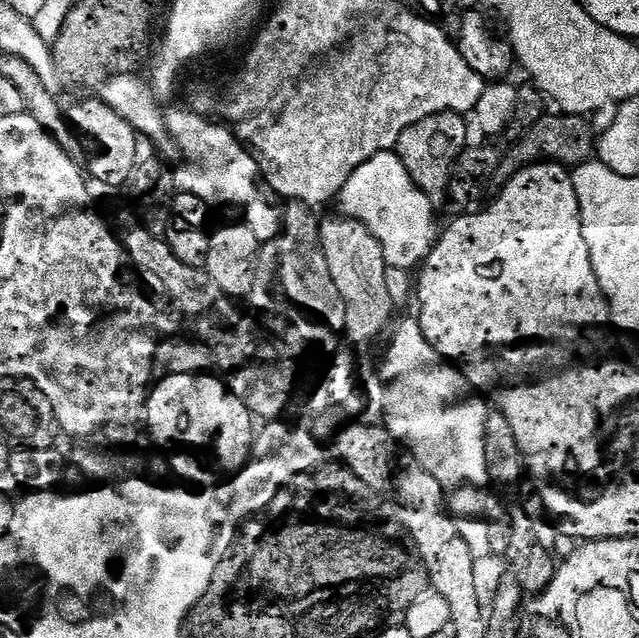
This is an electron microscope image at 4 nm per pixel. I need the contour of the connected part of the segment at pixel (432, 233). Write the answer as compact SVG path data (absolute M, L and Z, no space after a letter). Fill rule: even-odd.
M395 151L374 154L342 186L338 205L345 217L362 222L378 238L382 246L385 265L389 268L415 269L423 265L438 239L438 227L432 217L433 197L426 195L410 178Z

